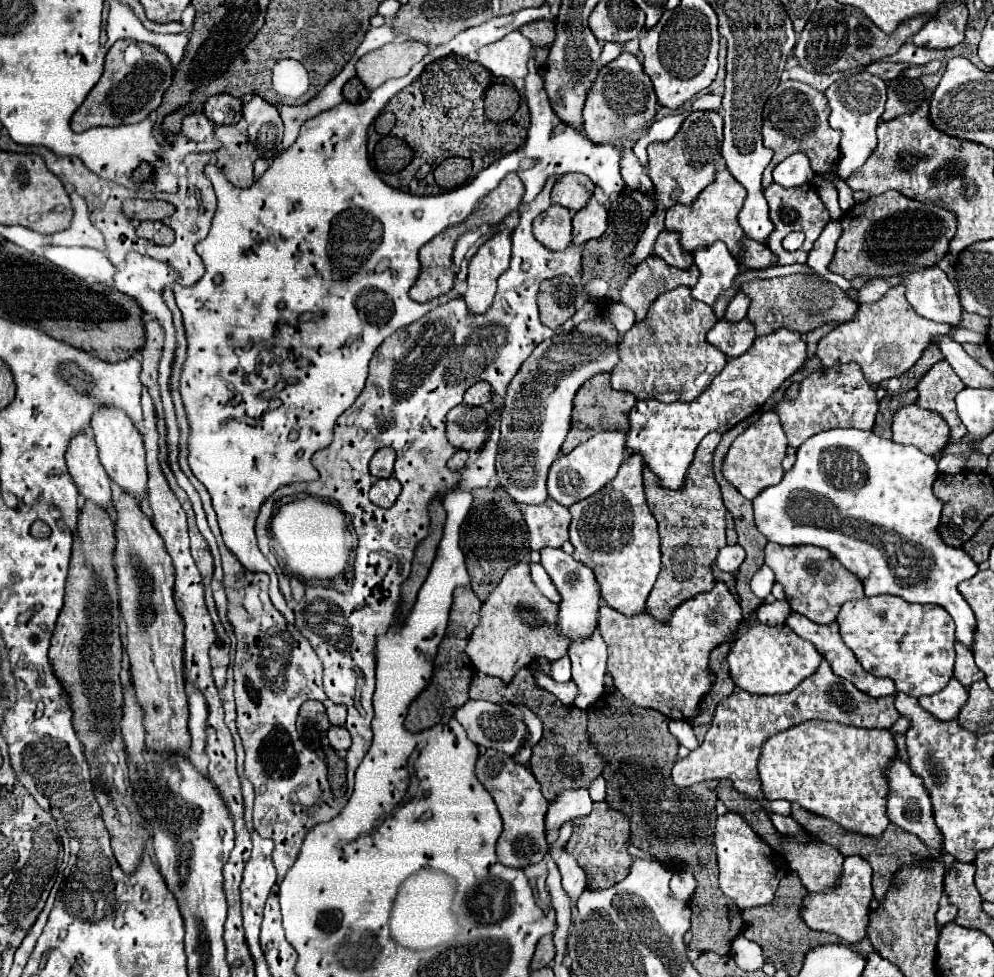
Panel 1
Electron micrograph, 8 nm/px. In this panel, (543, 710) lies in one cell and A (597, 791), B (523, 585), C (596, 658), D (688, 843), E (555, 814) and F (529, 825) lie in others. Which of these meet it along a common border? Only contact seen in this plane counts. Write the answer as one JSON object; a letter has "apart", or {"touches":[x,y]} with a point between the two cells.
{"A":{"touches":[593,780]},"B":{"touches":[500,678]},"C":{"touches":[579,708]},"D":{"touches":[594,743]},"E":{"touches":[568,788]},"F":{"touches":[539,784]}}

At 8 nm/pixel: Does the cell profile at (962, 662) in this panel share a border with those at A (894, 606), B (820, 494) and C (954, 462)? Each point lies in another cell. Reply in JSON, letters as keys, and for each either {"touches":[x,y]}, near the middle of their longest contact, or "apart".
{"A":{"touches":[955,657]},"B":{"touches":[963,644]},"C":"apart"}

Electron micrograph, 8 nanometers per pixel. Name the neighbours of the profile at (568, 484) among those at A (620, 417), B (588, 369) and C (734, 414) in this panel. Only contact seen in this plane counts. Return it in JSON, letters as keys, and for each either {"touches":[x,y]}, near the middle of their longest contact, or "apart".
{"A":{"touches":[594,436]},"B":{"touches":[547,475]},"C":{"touches":[625,445]}}

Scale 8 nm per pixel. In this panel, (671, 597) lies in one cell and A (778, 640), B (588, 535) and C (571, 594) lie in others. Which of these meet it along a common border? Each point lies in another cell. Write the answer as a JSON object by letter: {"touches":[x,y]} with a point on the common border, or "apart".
{"A":"apart","B":{"touches":[657,532]},"C":"apart"}

